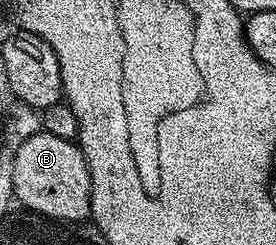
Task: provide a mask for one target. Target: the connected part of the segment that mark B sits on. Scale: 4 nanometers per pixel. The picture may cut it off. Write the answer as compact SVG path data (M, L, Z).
M43 132L26 138L24 150L16 159L16 191L26 204L47 214L58 214L60 221L85 221L92 213L92 181L79 145Z

